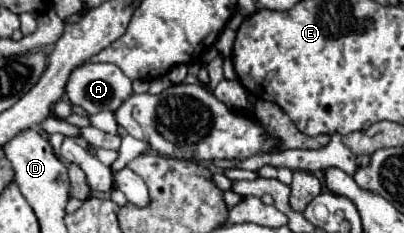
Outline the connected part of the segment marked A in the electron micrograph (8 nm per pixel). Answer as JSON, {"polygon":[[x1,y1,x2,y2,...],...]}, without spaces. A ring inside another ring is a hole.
{"polygon":[[85,63,81,67,77,67,69,81,67,81,67,95,71,99,73,105,83,107,89,115,101,113,101,111,115,111,119,109,119,105,133,95,131,89,131,79,117,67,111,63]]}

